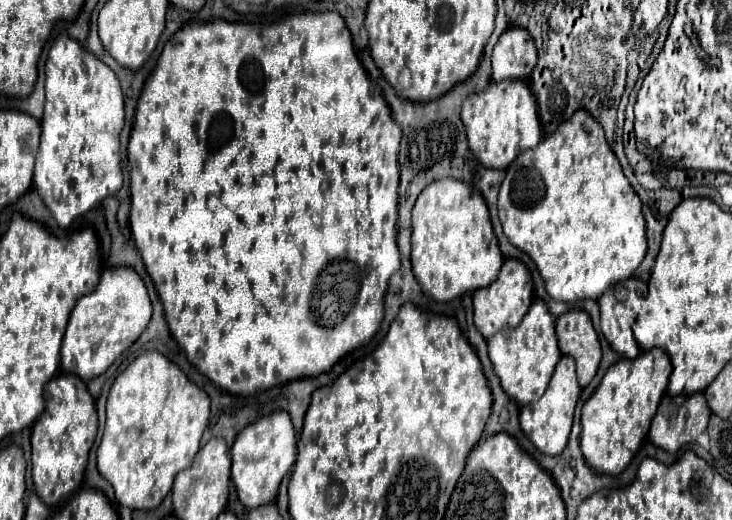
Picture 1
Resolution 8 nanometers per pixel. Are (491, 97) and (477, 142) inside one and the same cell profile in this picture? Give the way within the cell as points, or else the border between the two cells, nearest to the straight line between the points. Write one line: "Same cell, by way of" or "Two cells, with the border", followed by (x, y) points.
Same cell, by way of (487, 110), (474, 140)

